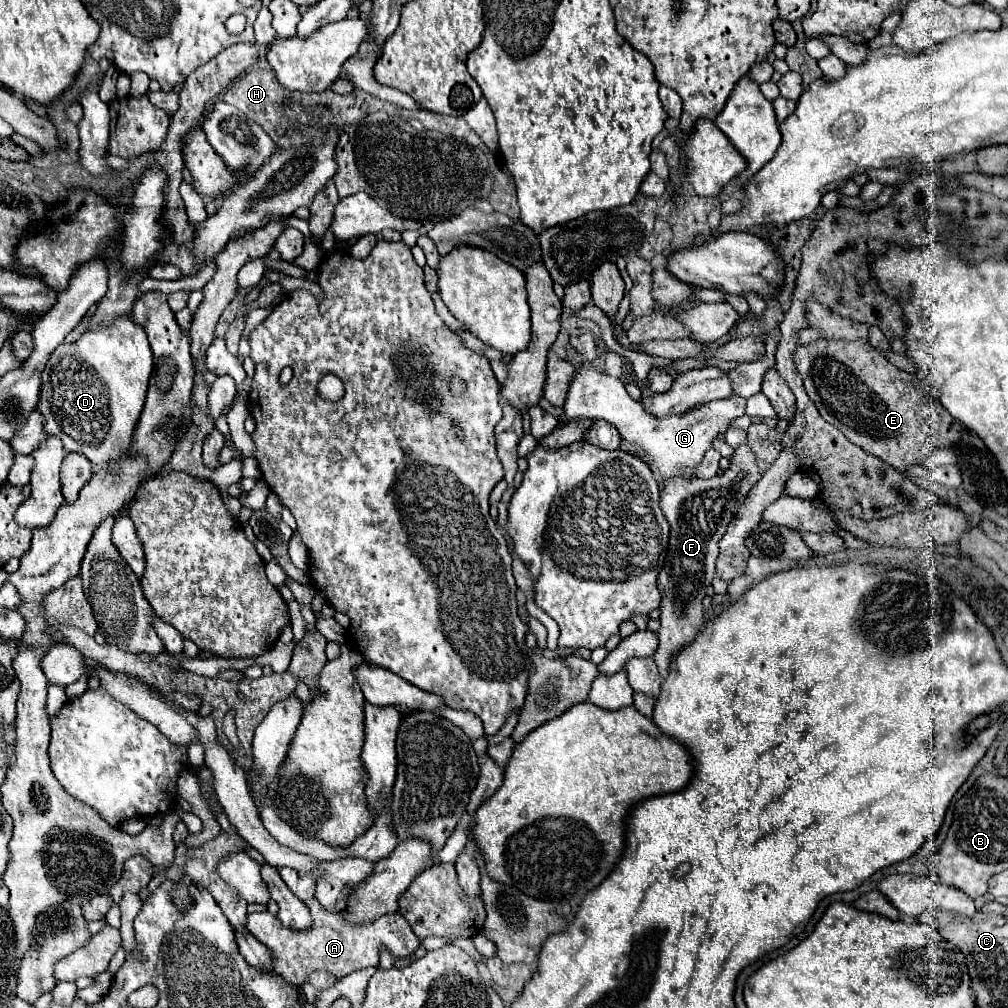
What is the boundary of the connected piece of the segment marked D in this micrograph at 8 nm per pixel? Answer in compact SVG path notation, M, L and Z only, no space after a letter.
M119 317L113 325L85 333L71 345L59 345L43 371L43 387L37 403L37 409L45 415L45 431L59 437L67 451L85 455L95 469L101 469L109 461L125 457L133 443L133 431L145 403L151 371L153 353L147 335L141 325L133 323L131 317Z

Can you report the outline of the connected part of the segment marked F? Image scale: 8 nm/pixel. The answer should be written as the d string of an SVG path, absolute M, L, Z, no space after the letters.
M747 445L735 449L731 467L723 475L711 479L667 479L659 485L659 505L669 521L669 551L659 573L657 585L661 591L661 629L659 649L653 655L663 677L669 673L669 663L683 645L691 643L703 625L703 597L707 585L715 577L715 559L719 555L719 541L727 531L729 521L741 507L749 489L761 479L755 457Z

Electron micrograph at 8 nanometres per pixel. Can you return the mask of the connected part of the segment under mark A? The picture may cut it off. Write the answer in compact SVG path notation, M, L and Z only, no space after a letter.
M307 899L305 903L313 917L313 927L309 931L287 929L269 911L247 915L247 929L259 943L263 943L271 951L273 971L279 973L291 985L301 987L307 981L307 975L313 971L327 971L337 977L345 977L357 969L377 967L381 947L385 947L393 957L407 957L415 953L415 949L421 943L419 937L411 931L407 919L403 919L401 911L387 913L379 917L375 923L355 927L347 923L341 913L325 911L319 903L315 903L315 899Z

